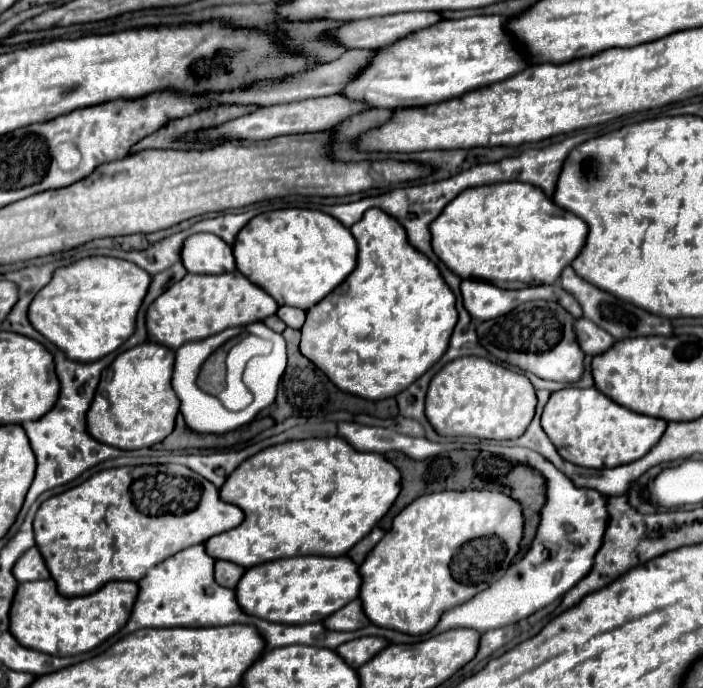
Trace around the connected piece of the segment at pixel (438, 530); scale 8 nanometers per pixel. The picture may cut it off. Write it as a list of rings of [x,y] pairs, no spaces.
[[[440,491],[414,499],[392,521],[392,529],[366,555],[360,565],[360,599],[364,613],[378,627],[396,629],[408,635],[428,633],[440,615],[480,593],[488,583],[498,581],[510,567],[522,541],[522,509],[518,501],[492,491]]]

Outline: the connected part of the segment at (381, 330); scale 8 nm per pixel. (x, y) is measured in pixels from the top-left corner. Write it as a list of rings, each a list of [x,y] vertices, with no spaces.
[[[368,209],[350,231],[358,243],[356,269],[338,289],[306,311],[300,351],[316,363],[338,389],[362,399],[380,401],[412,385],[446,353],[452,329],[458,321],[456,297],[438,267],[406,241],[402,225],[398,225],[394,217],[388,217],[388,213],[382,213],[382,209]]]

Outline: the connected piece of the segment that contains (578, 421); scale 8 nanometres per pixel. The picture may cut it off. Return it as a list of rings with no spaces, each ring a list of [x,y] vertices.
[[[566,387],[550,395],[544,413],[542,429],[554,441],[558,453],[576,465],[590,465],[594,469],[618,467],[644,457],[664,435],[666,421],[634,413],[614,401],[610,401],[596,387],[574,389]]]

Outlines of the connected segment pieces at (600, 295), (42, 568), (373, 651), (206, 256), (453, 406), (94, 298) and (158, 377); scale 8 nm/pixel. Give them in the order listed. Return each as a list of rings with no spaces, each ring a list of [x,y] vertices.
[[[566,267],[562,271],[560,285],[568,293],[572,293],[580,305],[584,305],[584,317],[594,321],[600,329],[606,329],[616,341],[630,339],[630,337],[642,337],[642,335],[666,335],[666,337],[672,335],[672,325],[670,325],[668,319],[652,315],[652,313],[648,313],[648,311],[644,311],[644,309],[640,309],[640,307],[636,307],[632,303],[626,303],[626,301],[614,297],[612,293],[606,293],[606,291],[586,283],[582,277],[578,277],[574,273],[572,267]]]
[[[30,547],[14,565],[12,569],[18,583],[26,581],[38,581],[38,579],[50,579],[50,573],[42,561],[42,555],[36,547]]]
[[[360,637],[354,641],[348,641],[336,649],[336,653],[354,669],[362,667],[366,661],[370,661],[374,655],[378,655],[390,641],[384,637]]]
[[[196,233],[184,241],[182,265],[190,273],[218,275],[234,271],[232,247],[212,233]]]
[[[460,357],[442,367],[430,381],[426,417],[440,435],[514,439],[530,425],[536,409],[536,389],[522,373],[484,357]]]
[[[114,257],[80,259],[68,267],[56,269],[50,283],[30,303],[28,317],[30,317],[30,323],[34,325],[34,329],[40,331],[58,349],[62,349],[68,359],[98,361],[98,359],[106,357],[108,353],[116,351],[134,333],[136,315],[138,315],[138,309],[140,309],[146,293],[148,293],[150,283],[152,283],[152,277],[144,269],[138,269],[138,265],[134,265],[130,261],[114,259]]]
[[[146,341],[120,353],[102,373],[96,397],[88,409],[88,433],[100,443],[118,449],[142,449],[164,441],[172,429],[180,409],[180,401],[170,385],[174,371],[172,349]]]

